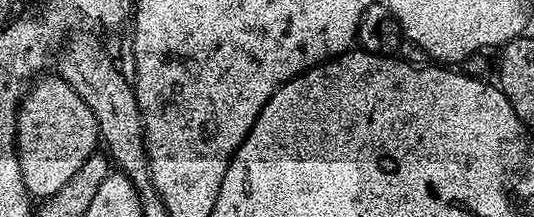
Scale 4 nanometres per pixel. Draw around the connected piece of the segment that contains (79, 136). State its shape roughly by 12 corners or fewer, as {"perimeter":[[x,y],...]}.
{"perimeter":[[48,74],[27,88],[16,152],[49,199],[97,150],[90,105]]}

